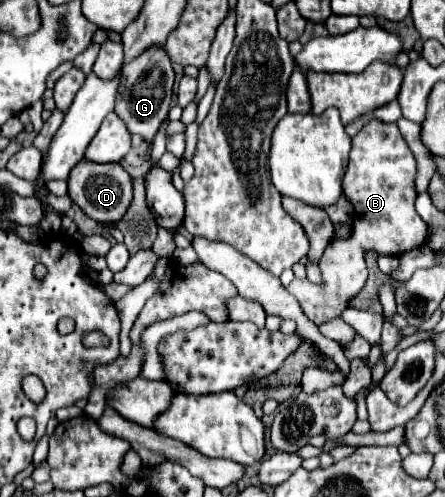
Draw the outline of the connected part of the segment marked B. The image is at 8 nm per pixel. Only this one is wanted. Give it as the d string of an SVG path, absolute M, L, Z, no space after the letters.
M372 119L370 123L364 125L364 129L352 139L352 151L350 151L350 163L348 169L344 173L342 179L342 195L352 201L354 205L354 225L352 225L352 235L350 239L332 240L320 261L320 269L322 269L322 279L324 285L316 287L306 279L294 279L288 285L288 291L298 299L300 307L304 309L304 313L308 315L308 319L312 319L316 325L330 321L334 317L340 317L340 313L348 307L348 299L352 299L360 287L364 287L366 277L368 277L368 269L364 265L364 253L366 251L376 251L378 255L402 255L410 249L416 249L420 245L424 245L426 237L428 237L428 225L422 221L422 217L416 213L414 209L414 201L416 201L416 159L414 153L410 151L410 147L406 145L406 141L402 139L398 125L396 123L384 123L384 121L376 121Z

